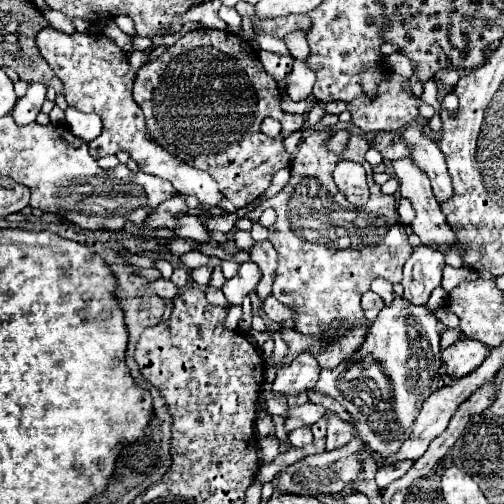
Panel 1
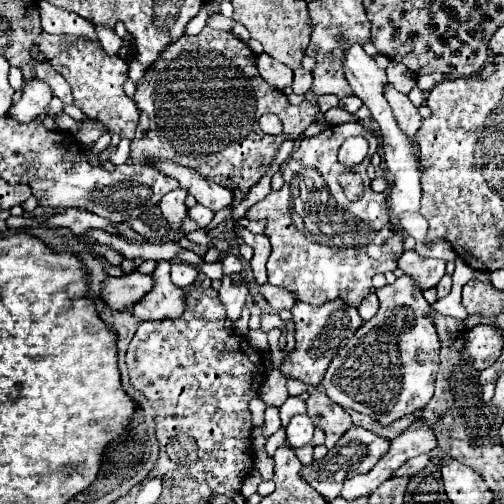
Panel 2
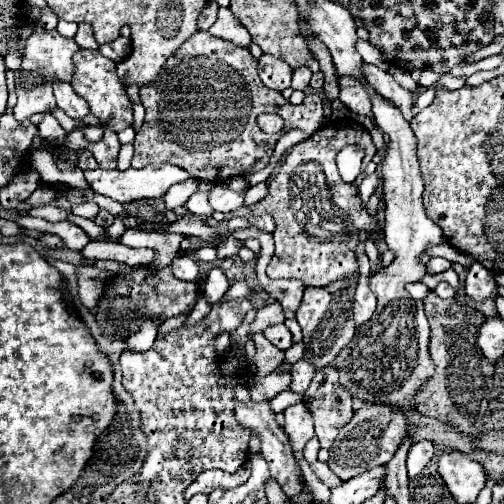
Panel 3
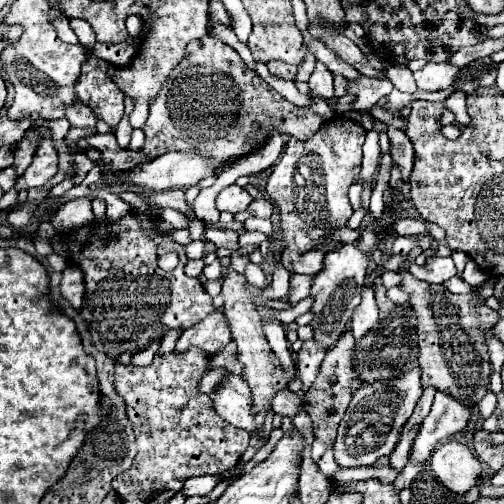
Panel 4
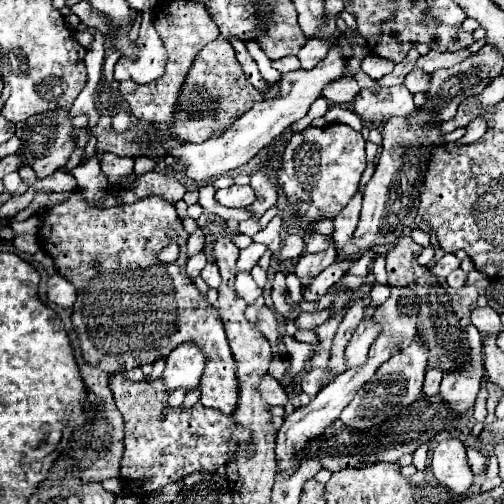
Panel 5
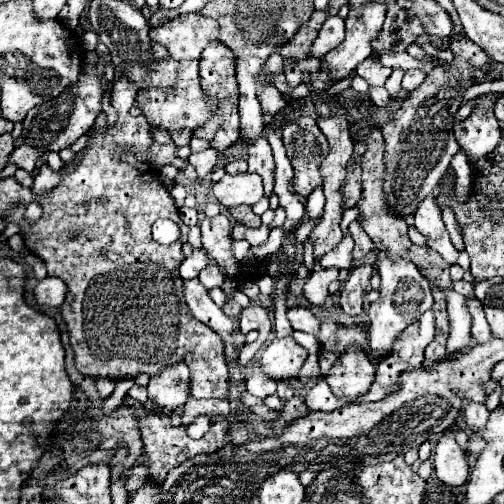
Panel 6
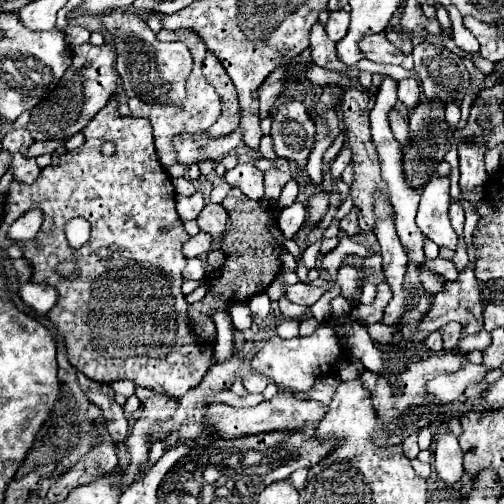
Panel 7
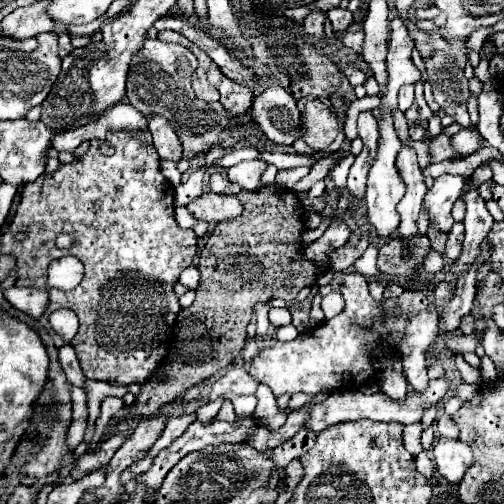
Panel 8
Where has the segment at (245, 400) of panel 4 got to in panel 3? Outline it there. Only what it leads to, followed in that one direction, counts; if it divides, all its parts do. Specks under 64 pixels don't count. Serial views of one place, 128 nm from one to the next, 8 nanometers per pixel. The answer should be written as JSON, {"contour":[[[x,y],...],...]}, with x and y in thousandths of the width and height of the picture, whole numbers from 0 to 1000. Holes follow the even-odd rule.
{"contour":[[[508,794],[472,798],[472,806],[464,810],[464,825],[468,825],[468,833],[472,833],[480,845],[488,845],[500,861],[508,861],[508,865],[516,869],[516,901],[520,901],[524,913],[532,917],[540,944],[544,944],[548,956],[560,964],[563,980],[567,980],[571,988],[583,988],[583,984],[599,972],[599,944],[595,944],[595,937],[591,937],[591,929],[587,929],[575,873],[571,873],[571,865],[563,861],[563,853],[548,841],[544,817],[540,817],[536,802],[532,802],[532,798],[508,798]]]}

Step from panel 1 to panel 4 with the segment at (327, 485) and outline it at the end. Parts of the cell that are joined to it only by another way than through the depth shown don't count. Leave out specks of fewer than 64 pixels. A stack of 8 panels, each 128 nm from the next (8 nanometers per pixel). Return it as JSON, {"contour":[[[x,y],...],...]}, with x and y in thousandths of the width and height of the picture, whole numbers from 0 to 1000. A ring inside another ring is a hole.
{"contour":[[[821,722],[790,754],[746,754],[738,762],[718,762],[718,770],[698,786],[690,817],[679,825],[671,845],[671,865],[663,881],[663,909],[679,929],[734,925],[754,905],[778,901],[794,849],[813,829],[829,790],[837,786],[833,730]]]}

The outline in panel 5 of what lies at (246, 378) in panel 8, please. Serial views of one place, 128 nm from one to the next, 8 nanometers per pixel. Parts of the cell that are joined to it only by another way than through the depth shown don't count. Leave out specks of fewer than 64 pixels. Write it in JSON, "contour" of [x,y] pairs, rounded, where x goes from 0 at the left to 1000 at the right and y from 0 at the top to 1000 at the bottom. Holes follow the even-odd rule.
{"contour":[[[528,742],[524,750],[516,750],[516,758],[512,758],[512,778],[516,778],[516,790],[520,790],[528,802],[563,806],[563,802],[571,798],[567,774],[563,774],[536,742]]]}

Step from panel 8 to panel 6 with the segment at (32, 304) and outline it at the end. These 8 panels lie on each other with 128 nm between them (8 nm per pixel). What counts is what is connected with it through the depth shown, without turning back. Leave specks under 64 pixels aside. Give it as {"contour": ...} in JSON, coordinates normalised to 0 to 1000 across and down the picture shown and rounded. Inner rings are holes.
{"contour":[[[87,552],[71,563],[67,587],[79,607],[119,611],[131,587],[131,563],[119,552]]]}

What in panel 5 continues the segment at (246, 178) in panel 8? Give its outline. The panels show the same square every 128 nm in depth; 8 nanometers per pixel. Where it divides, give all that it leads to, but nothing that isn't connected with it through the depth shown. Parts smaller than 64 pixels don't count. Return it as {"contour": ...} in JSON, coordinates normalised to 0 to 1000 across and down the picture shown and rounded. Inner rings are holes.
{"contour":[[[460,365],[456,373],[429,377],[429,397],[433,397],[440,409],[480,413],[480,409],[496,409],[496,405],[508,397],[508,381],[504,381],[496,369]]]}

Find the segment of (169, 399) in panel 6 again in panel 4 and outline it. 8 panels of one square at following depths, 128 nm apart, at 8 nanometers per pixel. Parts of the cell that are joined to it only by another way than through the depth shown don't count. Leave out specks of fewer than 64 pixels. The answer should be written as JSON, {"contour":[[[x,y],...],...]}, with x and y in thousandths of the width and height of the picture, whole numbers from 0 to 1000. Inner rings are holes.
{"contour":[[[429,615],[421,627],[405,631],[385,651],[365,655],[349,679],[345,698],[365,702],[377,690],[397,690],[409,710],[421,710],[421,702],[429,702],[437,690],[456,683],[456,675],[460,667],[452,655],[452,639],[444,635],[444,623]]]}

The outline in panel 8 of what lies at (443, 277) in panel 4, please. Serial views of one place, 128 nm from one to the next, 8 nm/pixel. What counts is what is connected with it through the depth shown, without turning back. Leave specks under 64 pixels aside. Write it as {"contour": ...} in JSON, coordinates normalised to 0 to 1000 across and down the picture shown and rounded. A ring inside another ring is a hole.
{"contour":[[[877,345],[861,357],[861,369],[845,381],[845,409],[853,417],[853,433],[865,440],[865,452],[877,460],[893,460],[901,437],[893,429],[893,417],[913,389],[917,373],[925,365],[921,349],[905,345]]]}

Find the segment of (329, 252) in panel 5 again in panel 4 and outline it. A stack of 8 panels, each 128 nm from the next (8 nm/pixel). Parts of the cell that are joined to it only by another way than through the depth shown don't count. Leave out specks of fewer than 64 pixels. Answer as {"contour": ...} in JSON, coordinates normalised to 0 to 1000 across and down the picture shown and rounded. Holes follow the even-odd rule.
{"contour":[[[587,544],[575,552],[575,603],[587,603],[591,595],[607,591],[615,583],[615,567],[619,567],[619,548],[603,548],[603,544]]]}

